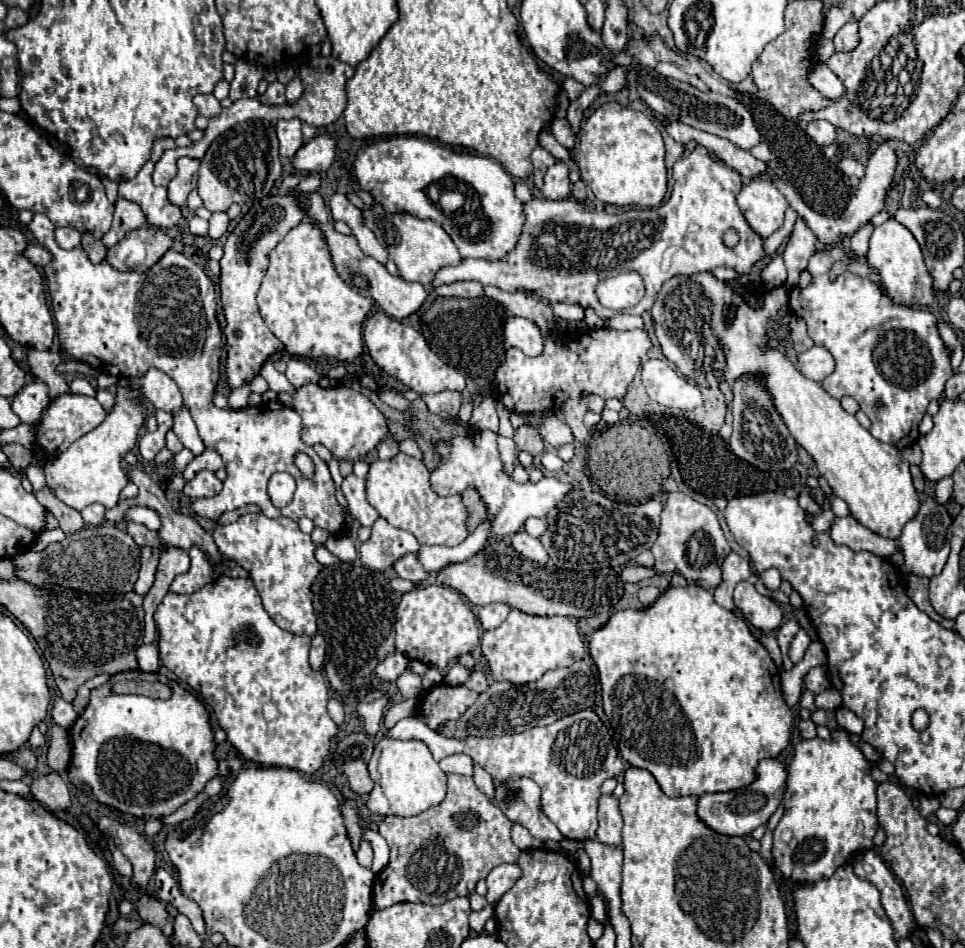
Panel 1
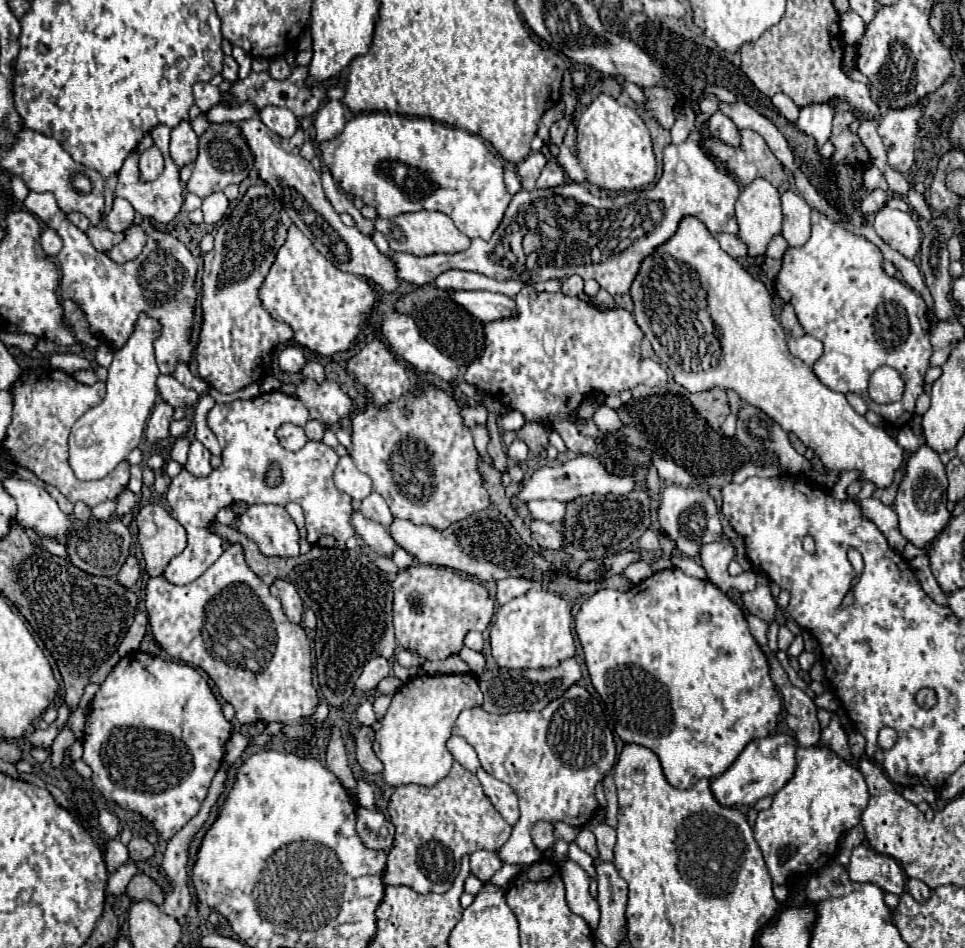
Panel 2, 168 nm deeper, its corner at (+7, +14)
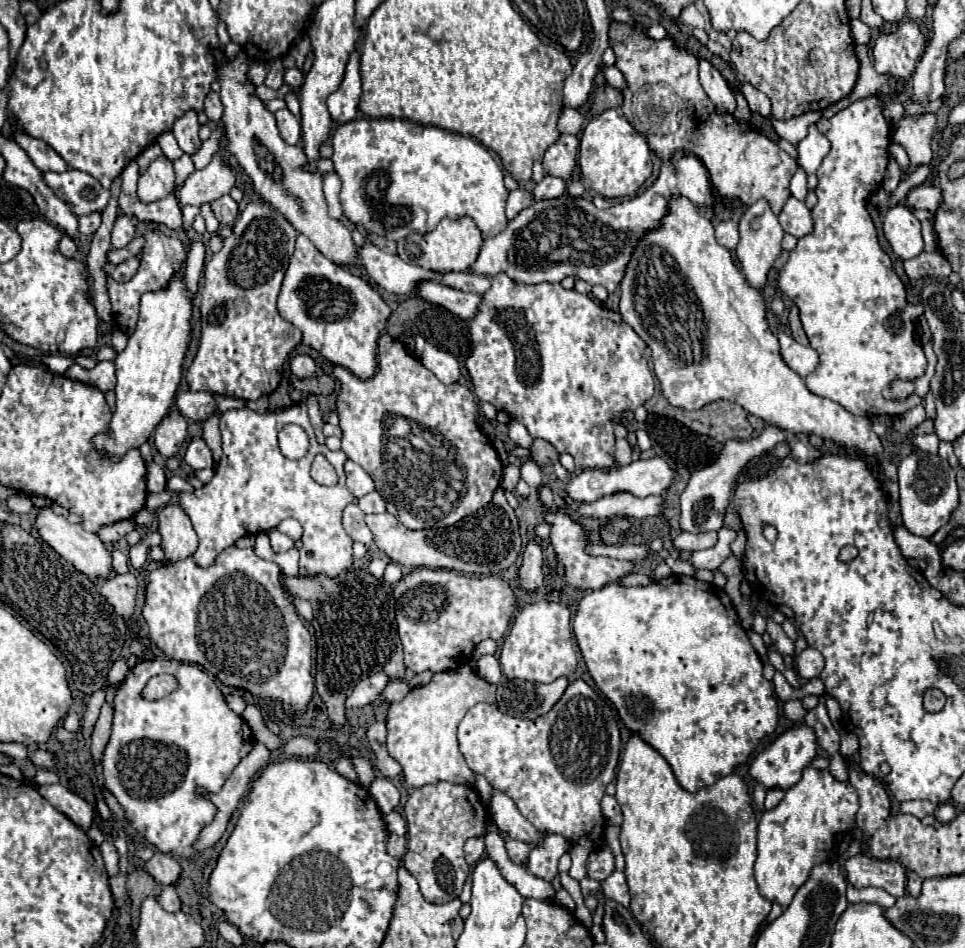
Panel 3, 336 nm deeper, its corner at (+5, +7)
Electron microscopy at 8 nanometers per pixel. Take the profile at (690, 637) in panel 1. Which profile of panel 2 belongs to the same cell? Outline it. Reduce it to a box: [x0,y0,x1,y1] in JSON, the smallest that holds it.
[575,567,781,789]

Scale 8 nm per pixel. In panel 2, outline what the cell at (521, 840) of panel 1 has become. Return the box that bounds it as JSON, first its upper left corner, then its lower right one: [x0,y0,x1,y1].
[477,769,519,825]

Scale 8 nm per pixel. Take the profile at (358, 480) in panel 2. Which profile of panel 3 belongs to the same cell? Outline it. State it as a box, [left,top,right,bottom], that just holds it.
[345,460,375,498]

